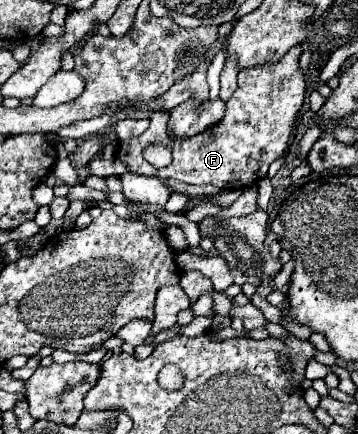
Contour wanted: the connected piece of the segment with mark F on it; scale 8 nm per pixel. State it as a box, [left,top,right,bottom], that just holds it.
[116,46,306,188]

